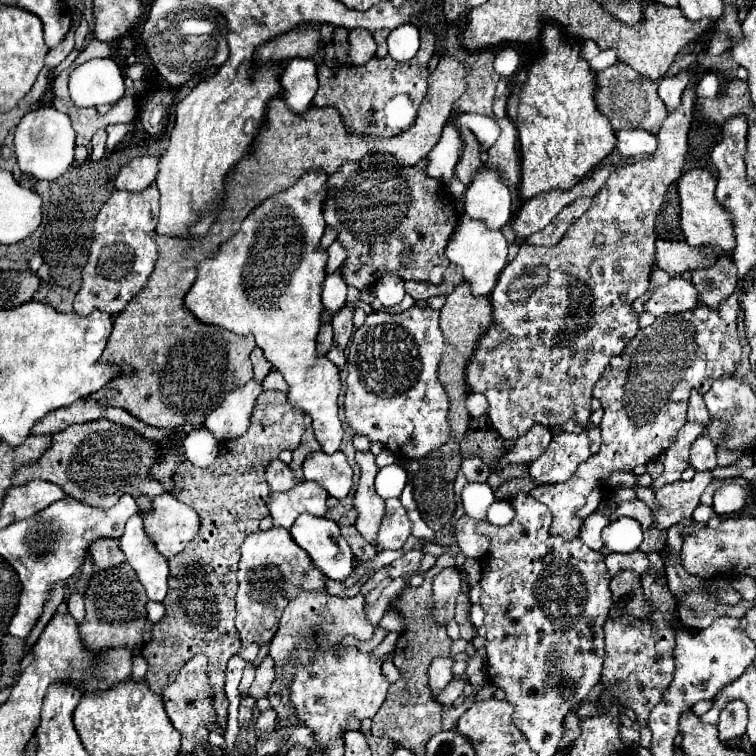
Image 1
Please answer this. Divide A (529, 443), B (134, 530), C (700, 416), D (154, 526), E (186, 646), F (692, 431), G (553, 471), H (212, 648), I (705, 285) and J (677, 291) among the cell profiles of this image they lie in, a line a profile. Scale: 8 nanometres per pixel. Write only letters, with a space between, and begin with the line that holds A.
A
B
C
D
E H
F
G
I
J

